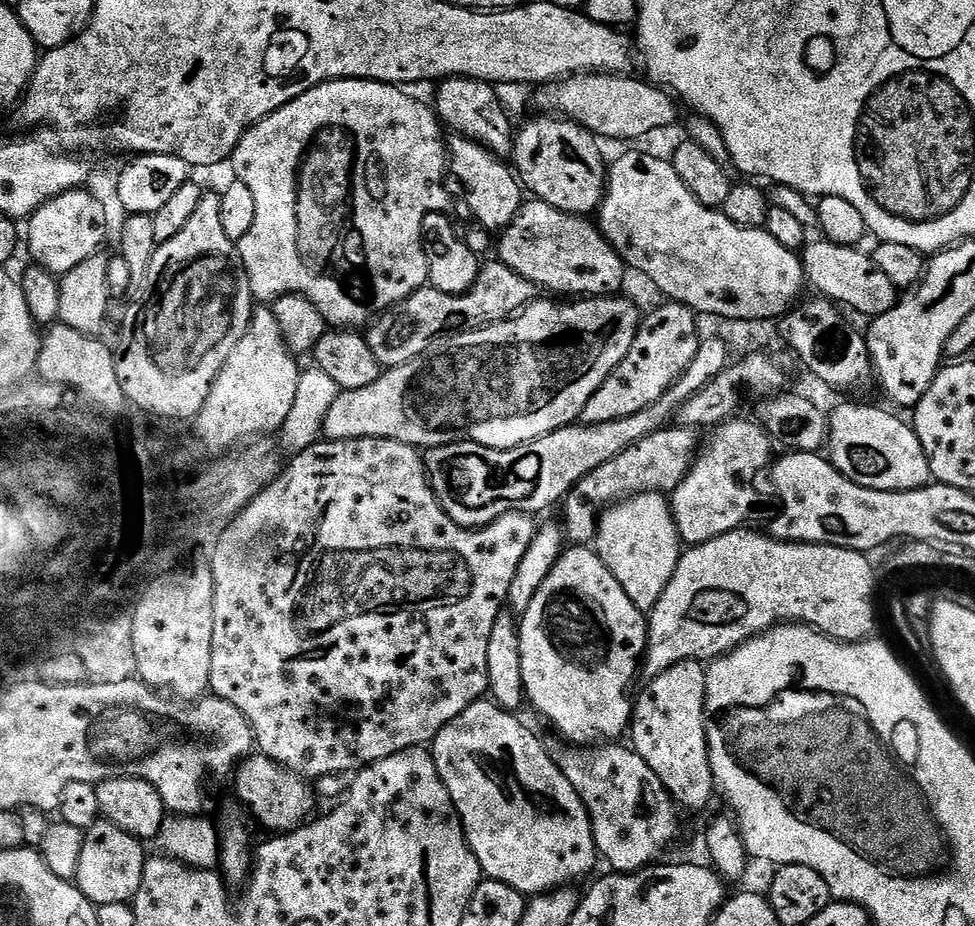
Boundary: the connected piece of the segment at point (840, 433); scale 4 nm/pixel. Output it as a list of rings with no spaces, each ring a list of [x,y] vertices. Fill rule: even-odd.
[[[840,404],[836,409],[831,409],[826,452],[833,467],[845,478],[870,490],[912,491],[928,486],[932,480],[926,450],[922,450],[922,442],[918,442],[918,434],[911,423],[907,419],[899,420],[894,413],[887,412],[884,408],[871,408],[868,404]]]

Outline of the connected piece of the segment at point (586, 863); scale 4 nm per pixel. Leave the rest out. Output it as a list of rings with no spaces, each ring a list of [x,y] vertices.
[[[491,699],[477,700],[475,704],[472,704],[466,710],[462,710],[462,714],[458,714],[458,718],[451,720],[436,735],[435,740],[430,745],[430,751],[446,790],[450,790],[450,798],[454,802],[457,814],[460,815],[460,823],[464,825],[464,837],[468,839],[468,845],[474,854],[474,858],[478,858],[481,873],[487,879],[502,882],[514,890],[523,892],[525,897],[531,898],[545,892],[563,889],[565,886],[575,885],[572,884],[575,880],[590,875],[595,870],[596,864],[598,865],[598,853],[594,842],[594,834],[592,833],[590,814],[586,810],[582,798],[578,798],[578,790],[574,790],[574,786],[570,786],[570,778],[566,778],[566,774],[562,774],[562,770],[558,770],[558,766],[552,761],[552,755],[548,752],[545,741],[540,741],[519,720],[520,718],[519,715],[507,712]]]

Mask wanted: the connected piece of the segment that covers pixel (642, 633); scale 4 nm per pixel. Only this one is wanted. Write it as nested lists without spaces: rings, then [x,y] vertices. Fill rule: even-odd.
[[[568,546],[568,547],[565,547],[565,548],[564,548],[564,549],[563,549],[563,552],[562,552],[562,553],[561,553],[561,555],[560,555],[560,557],[559,557],[559,558],[558,558],[558,559],[557,559],[557,562],[556,562],[556,565],[555,565],[555,566],[553,566],[553,569],[552,569],[552,570],[550,570],[550,574],[548,574],[548,575],[547,575],[547,576],[546,576],[546,580],[545,580],[545,581],[544,581],[544,582],[542,582],[542,586],[540,586],[540,587],[538,587],[538,592],[537,592],[537,593],[536,593],[536,594],[535,594],[535,596],[534,596],[534,598],[533,598],[533,601],[532,601],[532,602],[530,602],[530,606],[529,606],[529,609],[528,609],[528,610],[526,610],[526,611],[525,611],[525,612],[524,612],[524,614],[523,614],[523,615],[521,615],[521,616],[520,616],[520,617],[519,617],[519,620],[518,620],[518,627],[519,627],[519,629],[520,629],[520,649],[521,649],[521,650],[522,650],[522,682],[523,682],[523,683],[524,683],[524,695],[525,695],[525,697],[526,697],[526,700],[527,700],[527,703],[528,703],[528,704],[529,704],[529,705],[531,705],[531,704],[533,704],[533,706],[534,706],[534,707],[536,707],[536,712],[537,712],[537,714],[538,714],[538,715],[540,715],[540,716],[545,716],[545,718],[546,718],[546,719],[548,719],[548,720],[549,720],[549,722],[550,722],[550,723],[552,723],[552,724],[553,724],[553,726],[554,726],[554,727],[556,727],[556,732],[557,732],[557,734],[558,734],[558,735],[560,735],[560,736],[557,736],[557,737],[559,737],[559,739],[560,739],[560,740],[561,740],[561,741],[564,741],[564,742],[567,742],[567,743],[569,743],[569,744],[571,744],[571,745],[573,745],[573,746],[600,746],[600,745],[603,745],[603,744],[604,744],[604,743],[605,743],[605,742],[616,742],[616,741],[619,741],[619,740],[620,740],[620,739],[621,739],[621,737],[620,737],[620,735],[622,735],[622,734],[623,734],[623,732],[624,732],[624,735],[625,735],[625,733],[627,733],[627,732],[628,732],[628,731],[629,731],[629,728],[630,728],[630,725],[631,725],[631,722],[632,722],[632,706],[633,706],[633,703],[634,703],[634,700],[633,700],[633,697],[632,697],[632,696],[631,696],[631,695],[630,695],[630,696],[629,696],[629,697],[628,697],[628,691],[630,691],[630,690],[631,690],[631,688],[632,688],[632,683],[634,683],[634,682],[635,682],[635,680],[636,680],[636,676],[637,676],[637,680],[638,680],[638,673],[639,673],[639,672],[640,672],[640,671],[641,671],[641,668],[642,668],[642,661],[643,661],[643,659],[644,659],[644,653],[645,653],[645,652],[647,652],[647,650],[648,650],[648,622],[647,622],[647,619],[646,619],[646,616],[645,616],[645,613],[643,613],[643,612],[641,612],[641,610],[640,610],[640,608],[639,608],[639,607],[638,607],[638,606],[634,606],[634,602],[630,602],[630,594],[626,594],[626,590],[622,590],[622,586],[618,586],[618,578],[614,578],[614,574],[610,574],[610,570],[609,570],[609,569],[608,569],[608,567],[607,567],[607,566],[606,566],[606,562],[602,562],[602,558],[601,558],[601,557],[600,557],[600,556],[599,556],[599,554],[597,554],[597,552],[596,552],[596,550],[595,550],[595,547],[592,547],[592,546]]]

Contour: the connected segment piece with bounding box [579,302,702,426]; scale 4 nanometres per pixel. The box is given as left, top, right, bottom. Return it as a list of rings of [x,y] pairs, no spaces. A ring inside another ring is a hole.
[[[664,302],[661,308],[656,308],[652,313],[645,315],[640,322],[640,328],[634,338],[634,346],[618,362],[618,366],[594,390],[594,398],[582,406],[582,414],[579,423],[587,426],[601,424],[602,422],[614,422],[618,418],[626,418],[630,414],[638,414],[638,410],[646,410],[666,390],[670,390],[683,372],[687,372],[690,362],[698,354],[698,346],[702,339],[700,328],[696,325],[697,313],[685,304]]]

